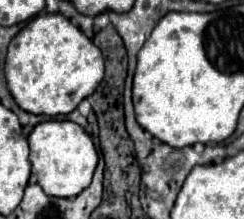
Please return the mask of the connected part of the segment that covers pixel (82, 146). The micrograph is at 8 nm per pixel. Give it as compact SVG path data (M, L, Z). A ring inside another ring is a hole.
M71 120L39 122L29 134L29 146L31 146L29 154L31 172L37 176L37 182L45 190L45 194L69 198L77 196L91 184L99 156L91 136L79 124Z

